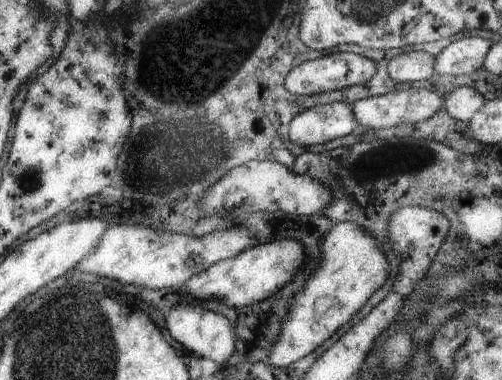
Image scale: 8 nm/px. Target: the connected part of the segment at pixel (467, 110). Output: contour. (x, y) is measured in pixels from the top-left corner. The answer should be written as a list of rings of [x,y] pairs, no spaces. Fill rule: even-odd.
[[[473,87],[452,89],[442,98],[441,109],[445,110],[454,120],[468,123],[471,116],[483,105],[484,97]]]

